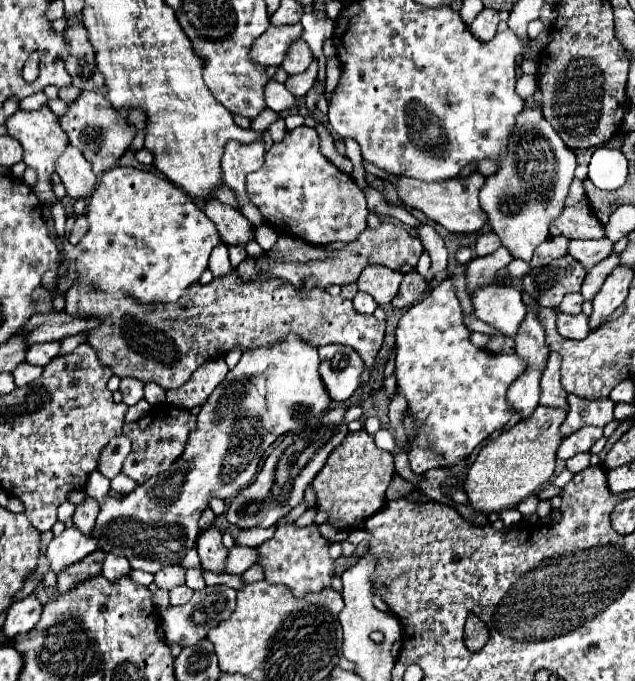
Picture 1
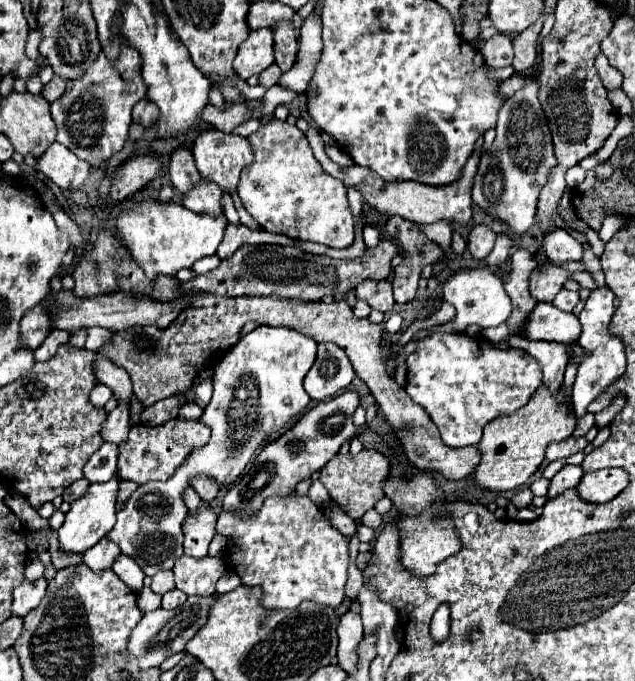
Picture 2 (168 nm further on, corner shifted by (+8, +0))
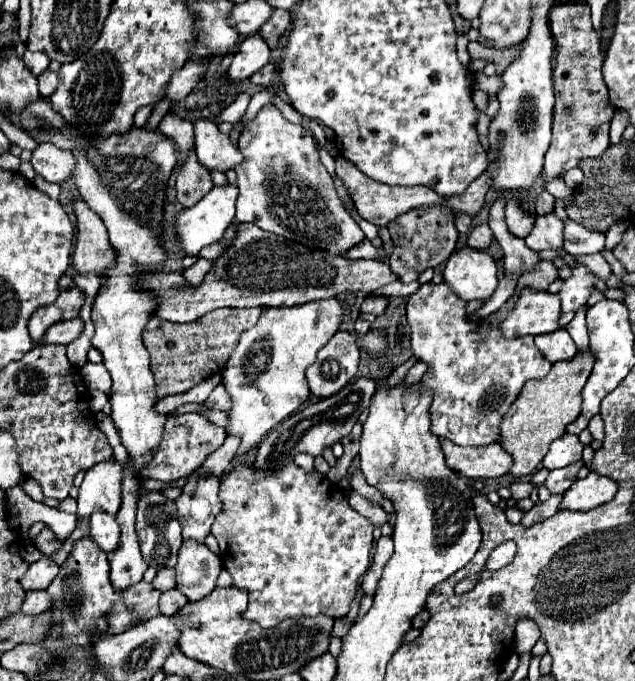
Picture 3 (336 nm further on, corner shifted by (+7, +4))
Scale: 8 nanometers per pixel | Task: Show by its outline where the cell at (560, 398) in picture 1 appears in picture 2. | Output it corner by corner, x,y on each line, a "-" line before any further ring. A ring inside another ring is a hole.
510,336
506,342
512,348
524,348
530,356
538,360
542,368
542,386
548,388
552,396
556,396
568,364
568,352
564,352
566,346
560,342
534,342
522,336

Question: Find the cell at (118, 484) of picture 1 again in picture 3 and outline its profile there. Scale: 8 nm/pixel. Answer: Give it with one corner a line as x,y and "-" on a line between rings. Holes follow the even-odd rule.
105,460
85,472
85,480
79,488
79,510
81,518
89,518
93,508
103,508
109,514
117,514
121,508
121,478
123,466
117,460

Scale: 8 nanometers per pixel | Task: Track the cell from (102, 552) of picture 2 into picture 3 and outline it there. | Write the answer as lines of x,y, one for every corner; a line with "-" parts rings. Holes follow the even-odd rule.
95,508
93,516
91,516
91,538
105,552
111,552
113,548
117,548
117,540
119,540
117,518
109,516
101,508

